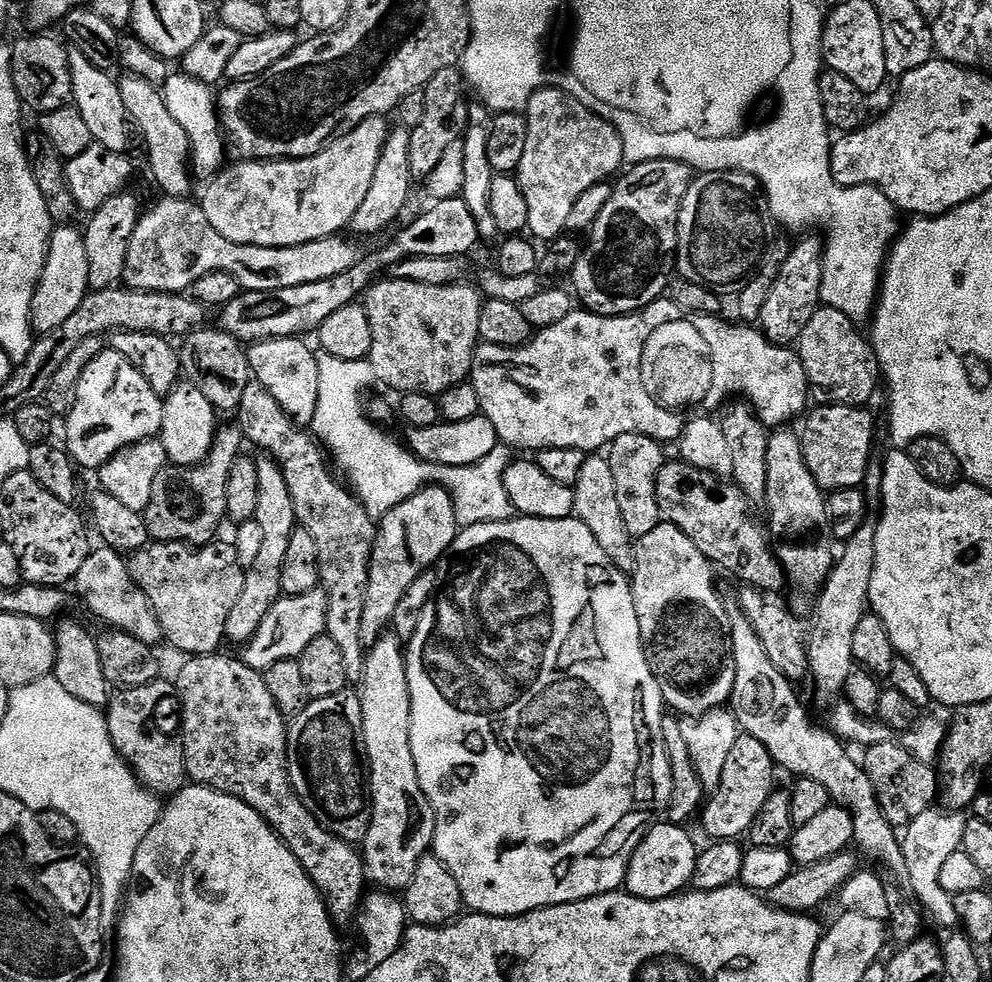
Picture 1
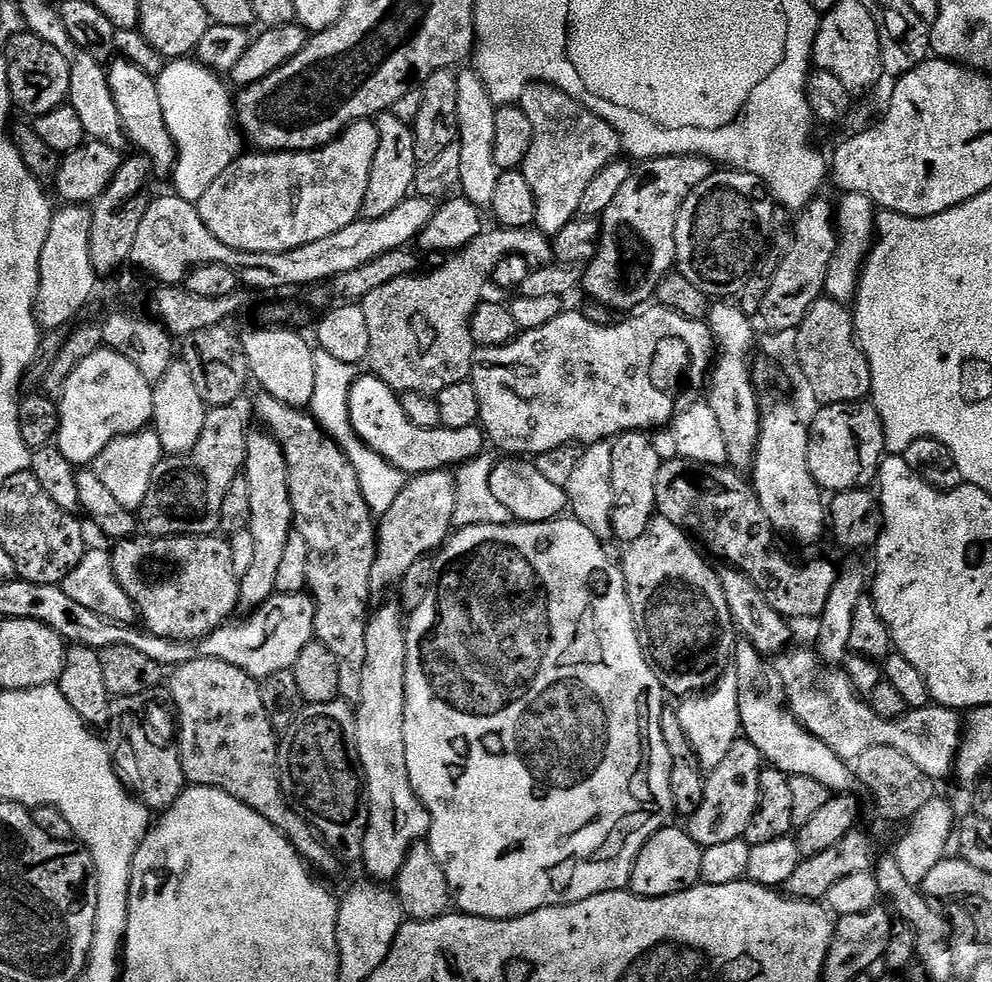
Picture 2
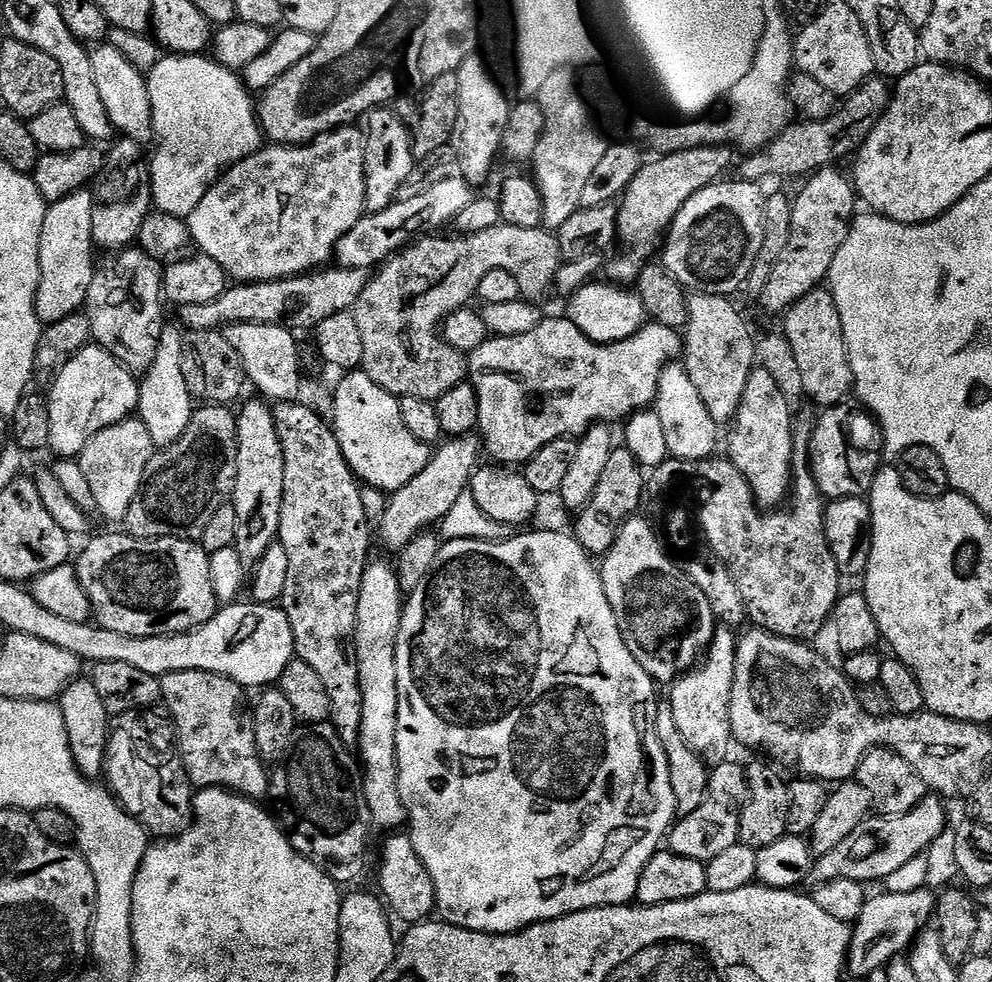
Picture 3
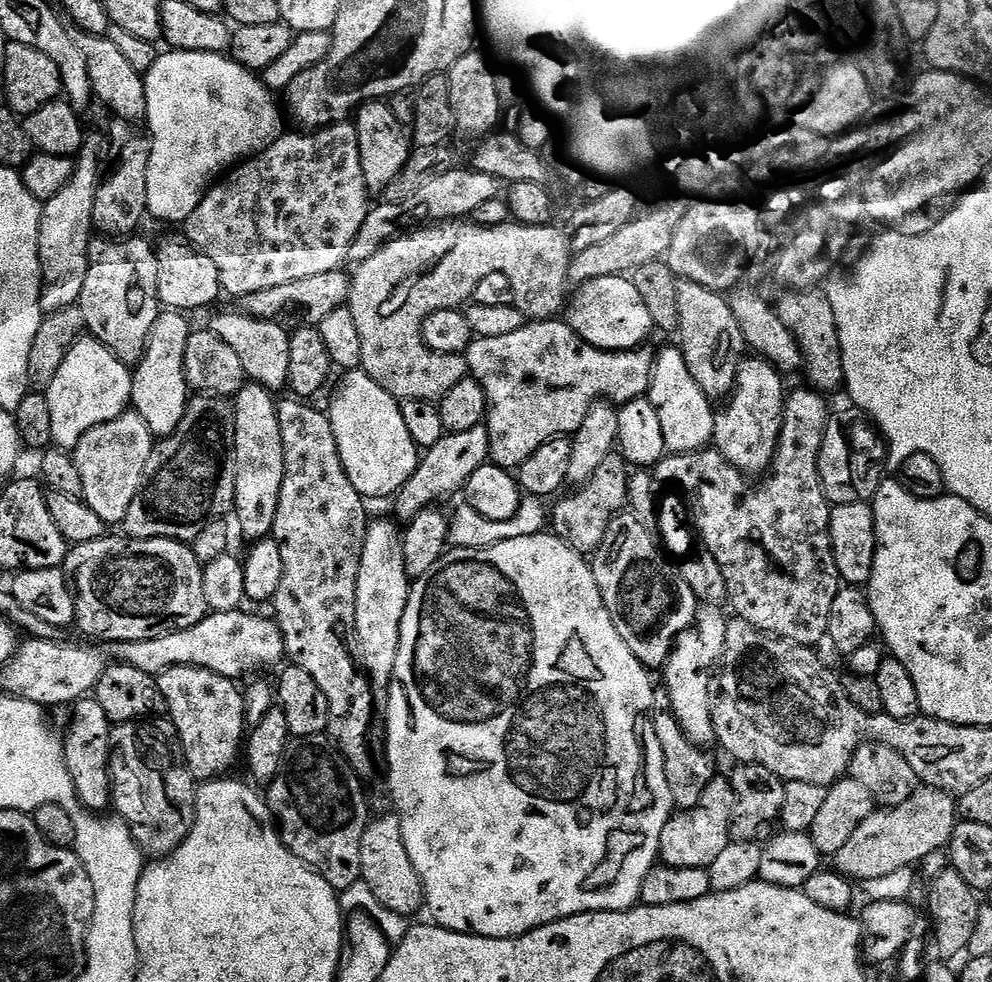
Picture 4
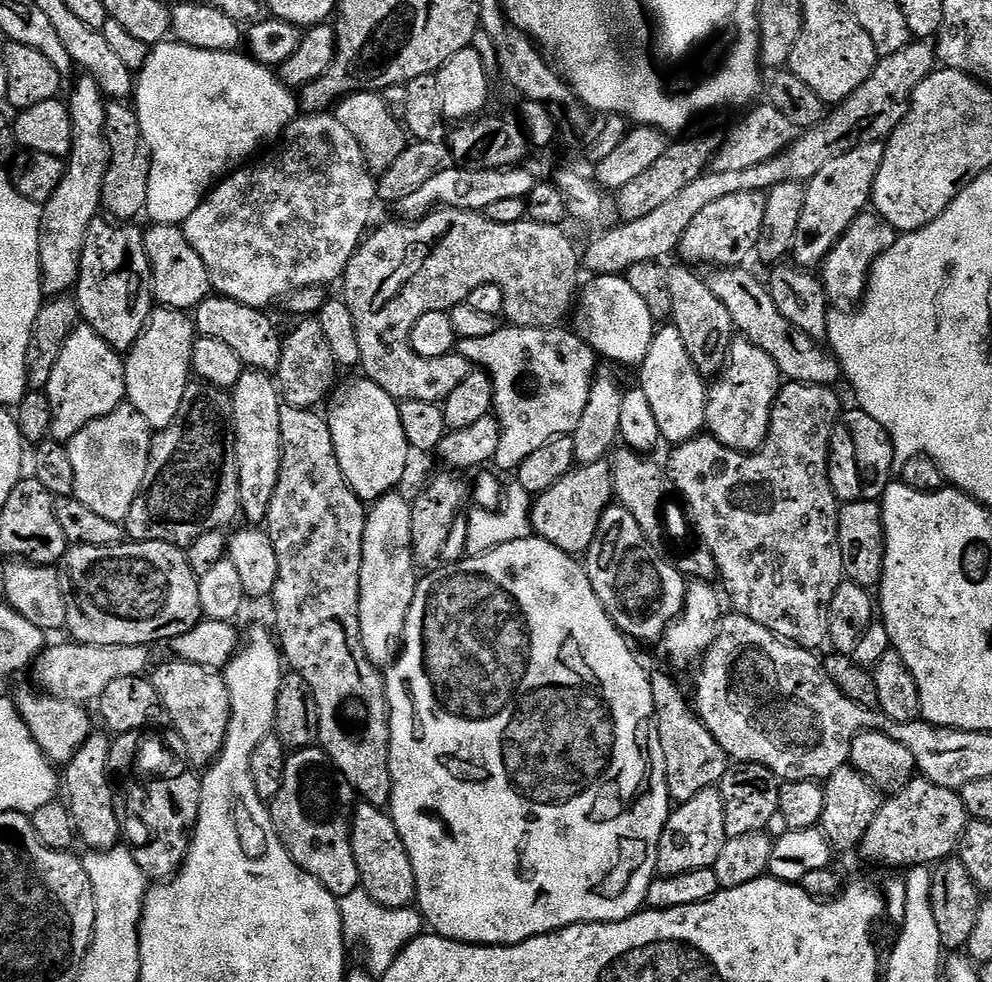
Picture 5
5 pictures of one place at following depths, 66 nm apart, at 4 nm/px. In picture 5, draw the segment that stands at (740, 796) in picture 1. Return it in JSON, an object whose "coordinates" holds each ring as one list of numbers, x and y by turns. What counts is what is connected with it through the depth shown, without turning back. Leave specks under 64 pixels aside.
{"coordinates":[[716,788,702,790,690,802,673,807,668,814,668,821,662,830,658,846,656,871,660,876,677,876,692,870,715,868,718,854,728,835,724,830,724,799]]}

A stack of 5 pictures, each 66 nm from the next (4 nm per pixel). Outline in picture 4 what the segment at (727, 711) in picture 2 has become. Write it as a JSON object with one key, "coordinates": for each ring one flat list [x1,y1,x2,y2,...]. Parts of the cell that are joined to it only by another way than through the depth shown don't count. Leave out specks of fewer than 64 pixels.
{"coordinates":[[708,606,699,613,698,619,683,636,676,642,676,647,672,650,667,664,662,669,664,675,664,684,666,695,672,703,672,713,678,718,684,733,691,738,695,744,701,746,712,746,717,743,716,738,716,721,714,719,714,673,721,663,724,654,724,643,728,633,727,615,720,613,721,609,716,606]]}

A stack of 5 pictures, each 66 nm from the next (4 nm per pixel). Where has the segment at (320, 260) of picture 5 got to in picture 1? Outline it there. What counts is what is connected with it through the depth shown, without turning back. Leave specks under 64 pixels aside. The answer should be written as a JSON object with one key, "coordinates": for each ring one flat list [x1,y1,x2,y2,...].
{"coordinates":[[383,116,366,118,354,130,350,130,344,136,339,136,326,150,322,150,310,158,302,158,301,160,246,160,233,163,233,168,231,166,225,167,223,171,213,176,210,183,205,187,209,187,204,192,204,200,202,199,206,222,210,222,210,226,222,238,226,238,235,244,245,244,246,246,258,248,293,248,299,244,314,242,327,236,343,233,345,231,343,228,347,229,351,225,354,213,358,211,358,206,362,206,362,202,366,199,366,193,370,190,370,181,374,178,374,170,378,167,378,158,382,158,382,146,386,146,386,138,390,131,390,124,387,124,388,122]]}

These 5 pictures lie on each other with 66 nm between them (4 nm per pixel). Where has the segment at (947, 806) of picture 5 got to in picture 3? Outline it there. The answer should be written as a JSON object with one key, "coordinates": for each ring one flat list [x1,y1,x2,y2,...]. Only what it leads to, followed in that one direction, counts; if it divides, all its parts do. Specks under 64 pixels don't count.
{"coordinates":[[929,794,917,808,901,816,869,815,843,842,838,842,830,854,815,857,810,873,812,884,817,886,836,879,849,879,863,886,870,885,871,880,884,882,894,870,923,855,926,848,943,834,948,824,943,803,945,801,939,795]]}

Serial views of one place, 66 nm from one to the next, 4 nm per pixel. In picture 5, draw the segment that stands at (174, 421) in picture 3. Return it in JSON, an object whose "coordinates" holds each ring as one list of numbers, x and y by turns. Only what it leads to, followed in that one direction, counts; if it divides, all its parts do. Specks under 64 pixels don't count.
{"coordinates":[[153,307,150,318,124,360,126,400,153,428,169,428,182,406,192,376,192,351,196,325,188,312,176,308]]}

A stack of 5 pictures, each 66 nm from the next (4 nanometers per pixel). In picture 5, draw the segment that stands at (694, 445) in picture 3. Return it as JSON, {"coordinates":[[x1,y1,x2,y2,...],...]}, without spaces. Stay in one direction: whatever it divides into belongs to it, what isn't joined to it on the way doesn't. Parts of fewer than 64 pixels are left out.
{"coordinates":[[665,325,655,333,638,373,640,373,638,388,650,404,661,441,669,440,669,445,677,446,699,437,705,431,708,401,706,380,696,370,684,348,680,332,673,325]]}

